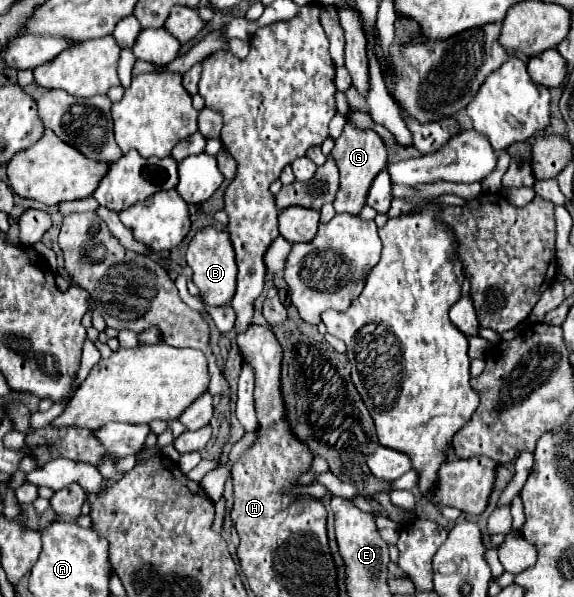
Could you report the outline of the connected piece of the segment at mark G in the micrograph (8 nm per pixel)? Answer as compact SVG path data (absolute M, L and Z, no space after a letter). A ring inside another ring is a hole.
M348 121L344 125L342 135L336 139L336 145L334 145L330 157L336 161L336 165L340 169L340 189L338 189L336 199L334 199L334 209L336 209L336 213L358 215L360 209L366 203L366 195L368 195L368 189L370 189L374 177L382 169L386 169L386 165L388 165L388 155L386 155L384 141L376 131L358 129Z

